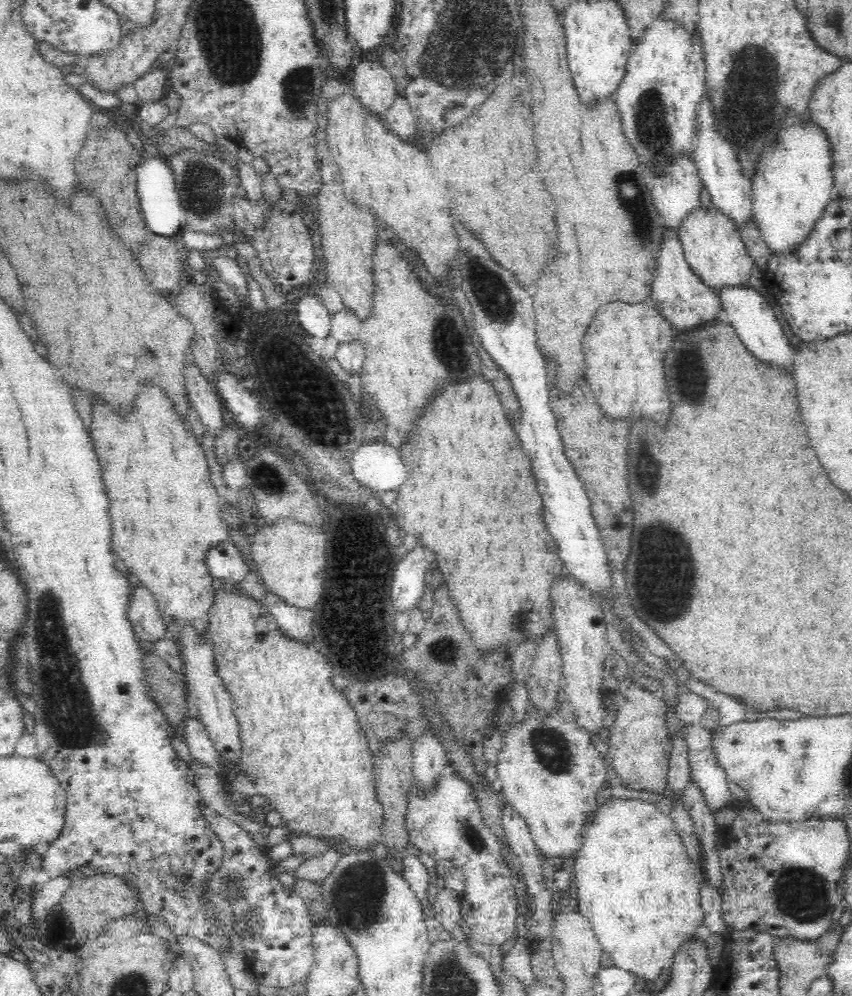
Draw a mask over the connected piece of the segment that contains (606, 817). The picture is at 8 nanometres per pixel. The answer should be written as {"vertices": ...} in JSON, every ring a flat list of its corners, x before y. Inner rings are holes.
{"vertices":[[610,796,610,798,600,799,596,812,594,812,594,818,586,827,585,833,581,836,582,846,574,854,574,873,572,875,578,888,578,912,588,918,602,950,610,955,612,964,618,968,632,971,637,978,654,980,662,974,662,970,671,967,671,958,678,945,686,937,696,934,697,928,703,924,699,882,695,875,695,867,692,866,689,856,686,855,686,848,681,842,680,835,678,835,674,819,670,814,660,812,653,802,646,802,640,798,614,798,614,796]]}

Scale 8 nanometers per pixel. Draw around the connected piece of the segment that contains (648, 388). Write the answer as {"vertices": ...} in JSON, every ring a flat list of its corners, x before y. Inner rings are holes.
{"vertices":[[652,300,640,301,636,304,626,304,626,302,608,302,600,306,594,312,594,318,590,320,590,326,582,338,582,352,584,352,584,362,588,368,584,368,585,386,590,382,590,391,594,390,593,395,602,402,602,411,610,418,622,417,632,423,636,417,646,415,654,418,654,421,666,424,669,418,671,400,668,387,665,385,663,375,664,350,671,344,672,328,670,321,662,316,660,309,653,304]]}

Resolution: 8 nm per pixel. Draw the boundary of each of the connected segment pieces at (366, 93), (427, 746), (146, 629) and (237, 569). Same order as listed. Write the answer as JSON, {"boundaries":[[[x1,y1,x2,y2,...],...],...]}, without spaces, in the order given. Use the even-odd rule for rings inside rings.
{"boundaries":[[[361,59,354,68,350,86,362,105,380,117,397,94,392,73,378,59]],[[433,732,418,734,412,742,413,777,419,780,422,791,432,786,445,772,447,759,439,738]],[[140,583,136,587,132,586,128,619,134,627,136,636,146,640,146,642,151,642,152,645,154,642,160,642,160,640,170,637,154,595]],[[230,540,211,546,206,551,205,561,213,578,225,578,240,583,250,572,250,567]]]}

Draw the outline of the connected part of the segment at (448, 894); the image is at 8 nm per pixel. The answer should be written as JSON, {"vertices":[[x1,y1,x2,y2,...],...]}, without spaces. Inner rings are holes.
{"vertices":[[448,887,442,888,437,892,436,901,434,902,436,917,442,923,444,930,450,933,452,937,466,939,464,931,458,920,461,919,461,897,460,893]]}

